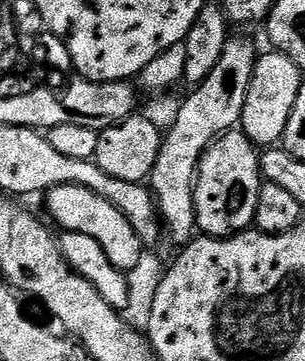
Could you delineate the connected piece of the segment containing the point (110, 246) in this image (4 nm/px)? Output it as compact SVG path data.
M61 184L45 193L46 208L50 216L59 224L62 232L75 232L76 234L88 234L88 238L96 238L100 250L108 254L108 262L116 266L121 272L128 273L140 261L144 253L144 245L137 237L135 230L129 225L128 218L112 206L100 194L96 194L86 185L72 186Z

